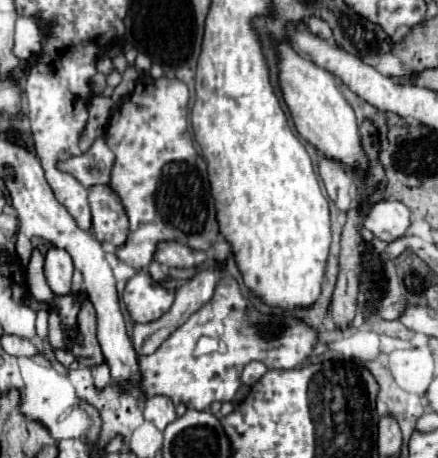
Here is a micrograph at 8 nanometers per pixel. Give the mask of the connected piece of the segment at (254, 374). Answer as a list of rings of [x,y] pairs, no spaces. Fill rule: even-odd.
[[[250,362],[250,364],[244,368],[244,372],[242,372],[242,382],[244,382],[246,386],[252,386],[252,384],[258,382],[266,372],[268,372],[266,364],[262,364],[262,362]]]

